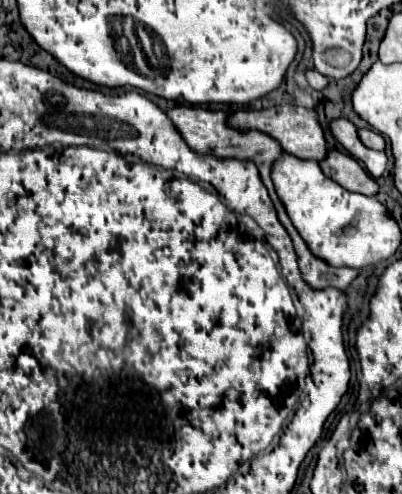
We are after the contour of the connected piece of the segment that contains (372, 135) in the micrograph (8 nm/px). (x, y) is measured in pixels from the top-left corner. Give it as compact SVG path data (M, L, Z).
M362 128L362 130L358 130L358 136L360 136L360 142L362 142L364 146L368 146L368 148L372 148L372 150L384 150L384 140L382 140L380 134Z

